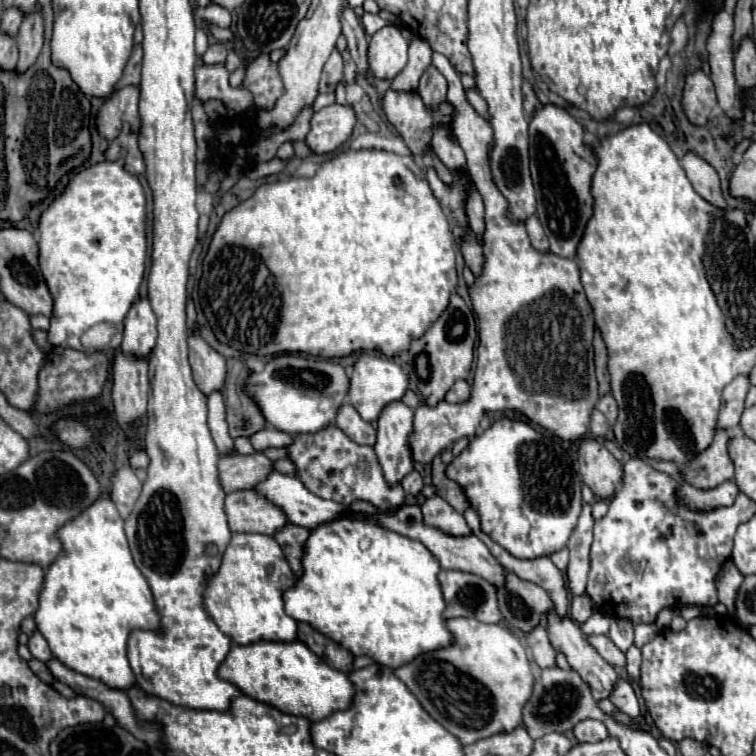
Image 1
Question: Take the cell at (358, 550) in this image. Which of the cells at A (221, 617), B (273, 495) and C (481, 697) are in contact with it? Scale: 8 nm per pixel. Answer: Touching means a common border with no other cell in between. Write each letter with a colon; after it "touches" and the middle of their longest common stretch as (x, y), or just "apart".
A: touches (283, 603)
B: touches (332, 521)
C: touches (431, 651)

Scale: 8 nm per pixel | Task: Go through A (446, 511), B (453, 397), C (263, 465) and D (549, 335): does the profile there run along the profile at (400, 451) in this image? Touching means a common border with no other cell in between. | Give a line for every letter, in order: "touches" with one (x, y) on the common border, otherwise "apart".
A: apart
B: apart
C: apart
D: touches (410, 439)

